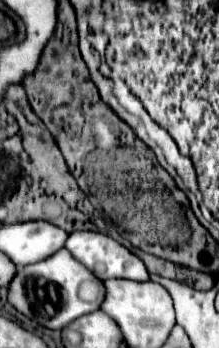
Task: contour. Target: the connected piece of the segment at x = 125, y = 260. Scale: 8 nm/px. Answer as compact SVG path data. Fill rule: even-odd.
M73 232L69 234L65 248L73 252L73 258L91 270L99 280L127 278L145 282L149 280L145 264L113 238L99 232Z

